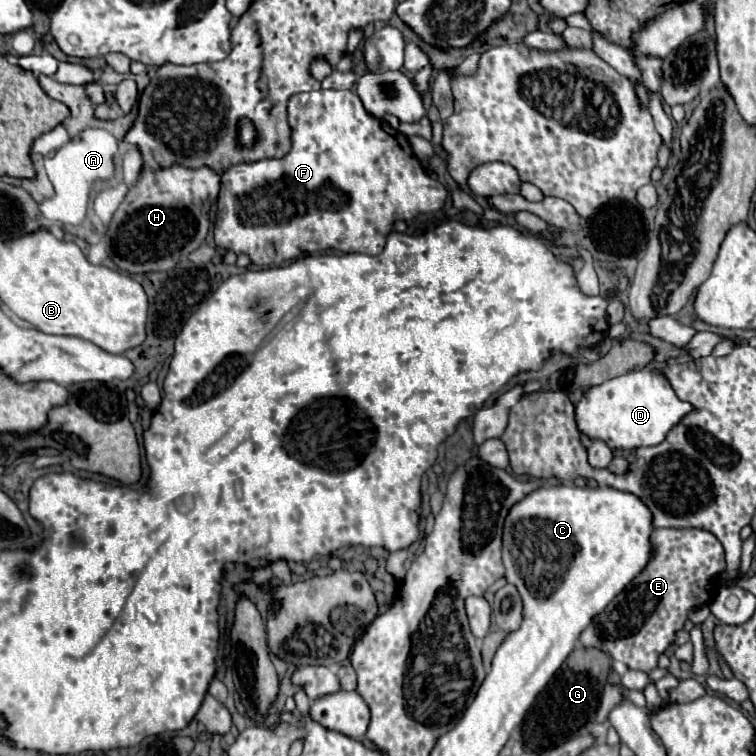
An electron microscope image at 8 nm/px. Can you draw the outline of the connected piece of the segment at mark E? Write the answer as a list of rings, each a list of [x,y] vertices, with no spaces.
[[[696,527],[656,529],[652,533],[652,543],[656,551],[646,569],[616,599],[612,599],[612,603],[600,615],[596,615],[580,635],[580,643],[584,647],[596,647],[608,653],[612,659],[622,661],[628,667],[644,673],[652,671],[658,663],[658,657],[676,641],[676,633],[684,629],[690,611],[694,607],[710,605],[710,601],[714,599],[714,589],[720,589],[718,577],[726,569],[724,547],[716,539],[716,535],[706,529],[696,529]]]

